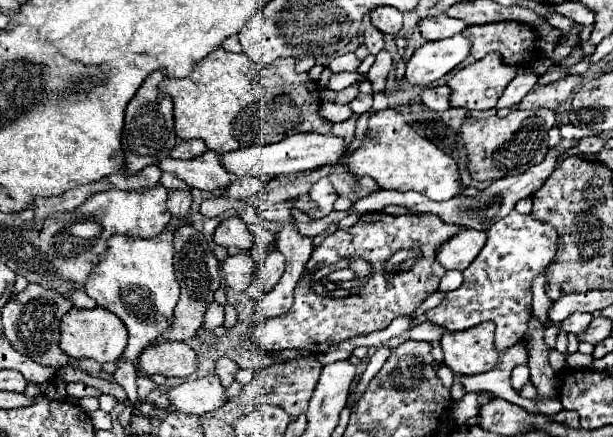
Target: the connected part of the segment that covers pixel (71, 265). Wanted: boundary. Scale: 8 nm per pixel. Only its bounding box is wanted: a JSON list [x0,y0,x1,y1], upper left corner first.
[40,184,172,286]

